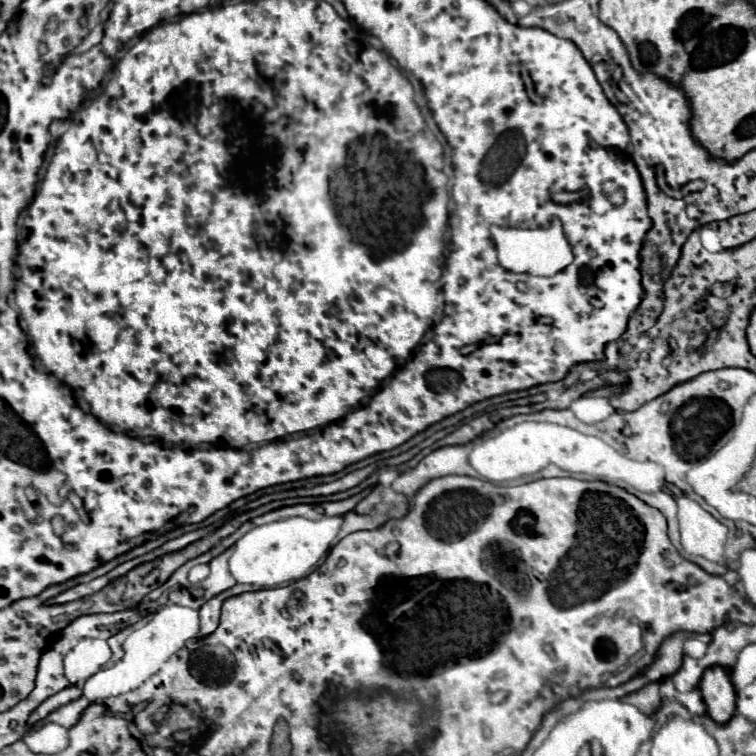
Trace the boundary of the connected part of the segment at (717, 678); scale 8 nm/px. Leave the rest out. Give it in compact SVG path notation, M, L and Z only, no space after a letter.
M712 666L702 674L700 692L708 708L708 716L720 724L728 722L734 716L736 692L730 680L730 674L722 666Z

